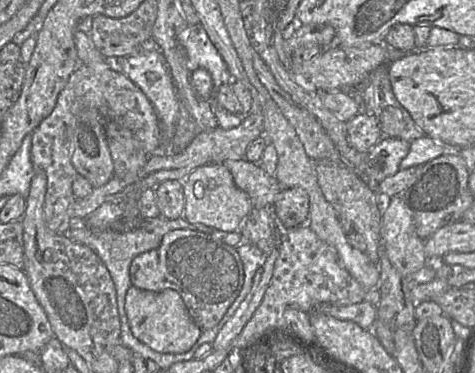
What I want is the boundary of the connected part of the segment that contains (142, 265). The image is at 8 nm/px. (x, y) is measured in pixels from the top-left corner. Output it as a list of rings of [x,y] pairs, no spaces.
[[[193,229],[166,233],[158,248],[143,252],[132,260],[129,275],[132,285],[137,288],[154,292],[165,289],[177,291],[201,331],[218,325],[244,283],[243,263],[237,247]]]

